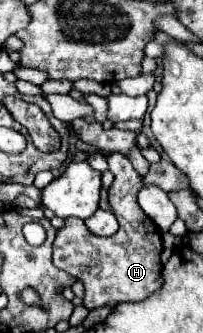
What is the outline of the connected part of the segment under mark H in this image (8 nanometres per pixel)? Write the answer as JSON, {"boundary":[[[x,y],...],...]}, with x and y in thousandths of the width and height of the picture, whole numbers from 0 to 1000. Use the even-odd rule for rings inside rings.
{"boundary":[[[586,459],[537,465],[527,489],[537,514],[567,526],[527,592],[537,622],[576,646],[586,694],[547,712],[478,712],[399,658],[340,652],[320,658],[320,676],[281,688],[281,712],[261,724],[271,802],[379,832],[419,856],[409,916],[438,934],[517,916],[557,922],[586,904],[695,904],[793,856],[793,700],[675,610],[675,580],[704,562],[704,538],[655,508],[645,483]]]}

